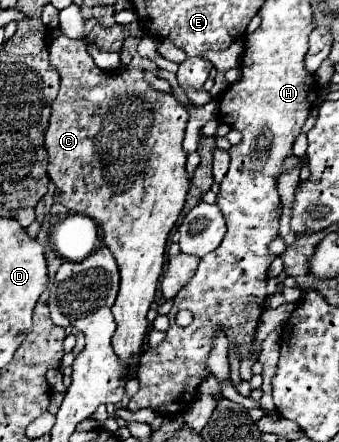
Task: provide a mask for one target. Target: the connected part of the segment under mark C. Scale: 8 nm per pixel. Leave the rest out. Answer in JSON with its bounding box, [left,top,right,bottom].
[45,35,189,379]

